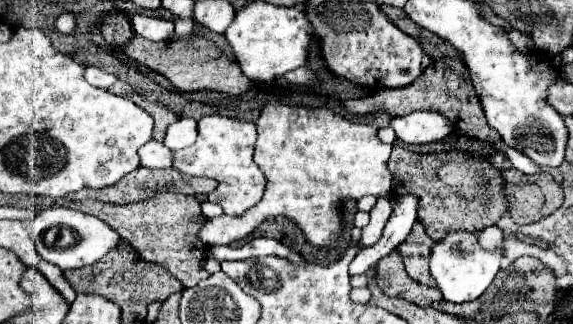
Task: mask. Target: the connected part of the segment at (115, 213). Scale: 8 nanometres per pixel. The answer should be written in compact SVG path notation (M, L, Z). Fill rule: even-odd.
M160 192L150 200L142 200L126 206L104 204L98 200L66 202L66 206L104 220L110 228L118 230L118 234L122 234L122 238L134 246L140 258L164 266L166 272L172 274L184 288L196 286L200 280L210 276L210 272L204 270L202 266L204 258L208 256L208 244L204 244L198 238L198 232L204 226L206 218L202 216L200 202L194 196Z

